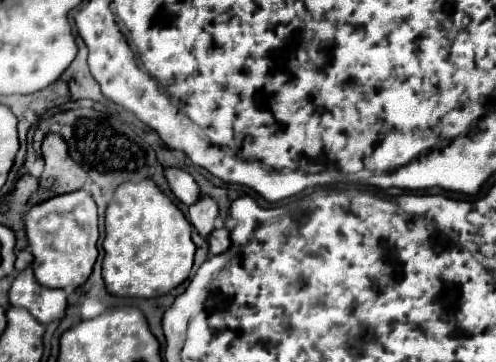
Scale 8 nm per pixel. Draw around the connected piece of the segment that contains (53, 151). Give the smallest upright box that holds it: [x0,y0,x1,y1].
[31,133,87,205]

